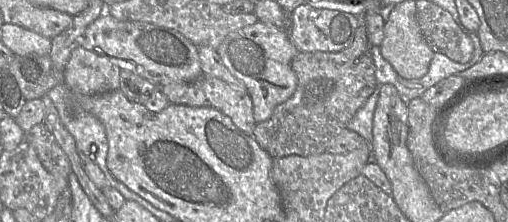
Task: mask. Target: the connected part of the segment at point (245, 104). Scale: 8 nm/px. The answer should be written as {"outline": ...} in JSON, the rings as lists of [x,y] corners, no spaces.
{"outline":[[[202,75],[200,78],[192,82],[169,83],[158,87],[157,89],[159,89],[172,104],[190,107],[215,108],[228,116],[240,130],[253,136],[253,131],[257,123],[254,119],[253,104],[248,92],[238,92],[226,82],[208,75]]]}

